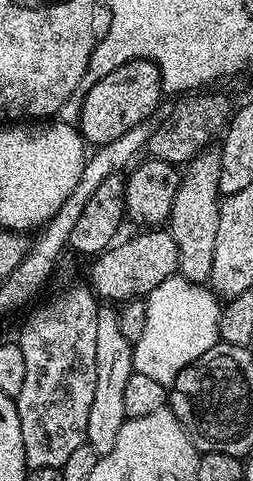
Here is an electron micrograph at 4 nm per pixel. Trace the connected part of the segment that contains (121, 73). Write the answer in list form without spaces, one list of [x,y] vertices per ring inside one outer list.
[[[145,59],[130,60],[110,74],[105,74],[105,78],[93,82],[89,91],[82,93],[83,113],[77,119],[79,134],[91,146],[113,142],[113,138],[121,138],[121,134],[133,126],[146,123],[164,94],[156,63]]]

